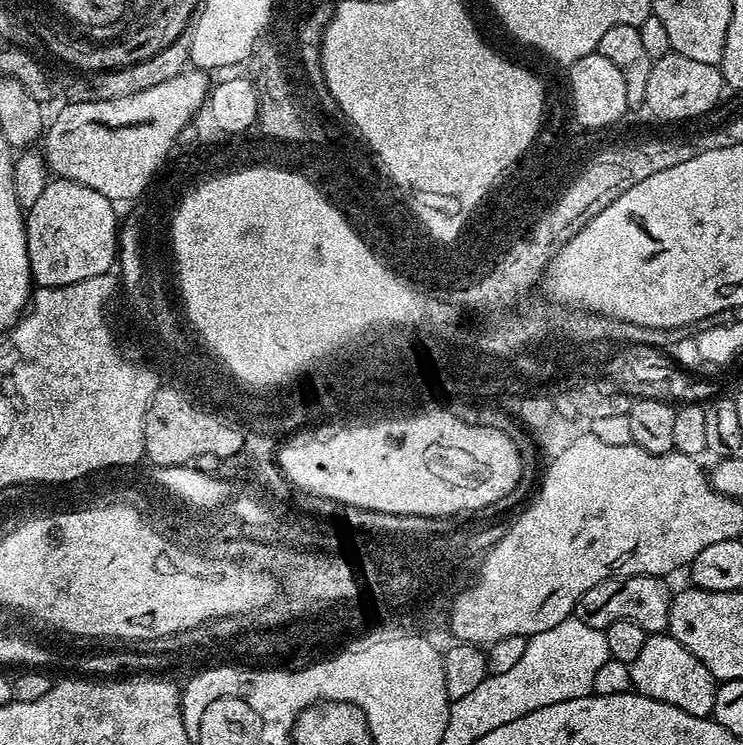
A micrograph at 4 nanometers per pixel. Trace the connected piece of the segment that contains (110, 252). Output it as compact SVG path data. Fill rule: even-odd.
M49 179L38 202L34 202L34 206L26 212L28 257L33 281L42 288L57 288L112 272L118 260L118 218L116 220L116 212L112 208L115 208L113 201L98 194L96 188L87 188L65 179Z

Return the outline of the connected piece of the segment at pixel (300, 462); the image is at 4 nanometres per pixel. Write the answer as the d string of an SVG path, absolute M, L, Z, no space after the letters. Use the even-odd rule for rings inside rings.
M435 406L432 410L426 410L416 416L416 420L392 420L384 424L372 424L372 428L347 428L333 432L325 430L321 436L312 436L307 440L304 436L296 436L293 440L288 440L278 450L278 465L284 473L288 483L294 486L302 486L304 491L320 494L324 502L333 500L336 504L347 506L348 508L363 508L366 511L384 512L390 515L426 515L443 516L456 518L459 512L476 512L480 507L488 508L491 504L496 504L499 500L504 500L509 495L515 493L518 482L522 479L520 472L526 467L525 461L520 454L520 448L512 439L509 433L503 432L500 428L494 428L490 424L481 424L468 420L463 420L460 416L455 416L452 412L447 412L444 406Z

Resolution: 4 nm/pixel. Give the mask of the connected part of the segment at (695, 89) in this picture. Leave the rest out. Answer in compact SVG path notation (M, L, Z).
M670 51L652 62L644 104L660 122L665 122L669 117L691 116L716 108L723 92L726 92L724 73L717 65L694 62L694 58L682 58L682 54Z

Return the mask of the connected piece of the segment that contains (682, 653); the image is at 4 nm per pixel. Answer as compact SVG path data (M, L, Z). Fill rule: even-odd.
M671 634L648 635L638 658L634 658L630 666L630 678L633 689L646 698L678 706L678 710L686 710L686 714L712 716L718 682L710 670L706 670L706 666L702 666L702 662L698 662L698 658Z

